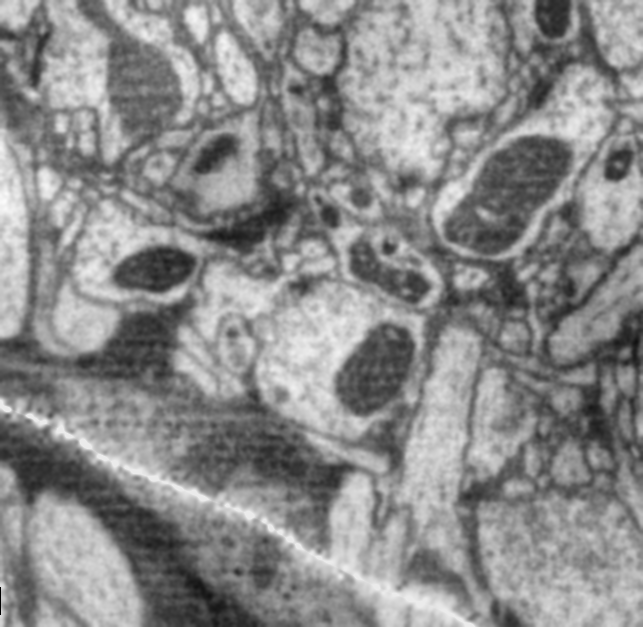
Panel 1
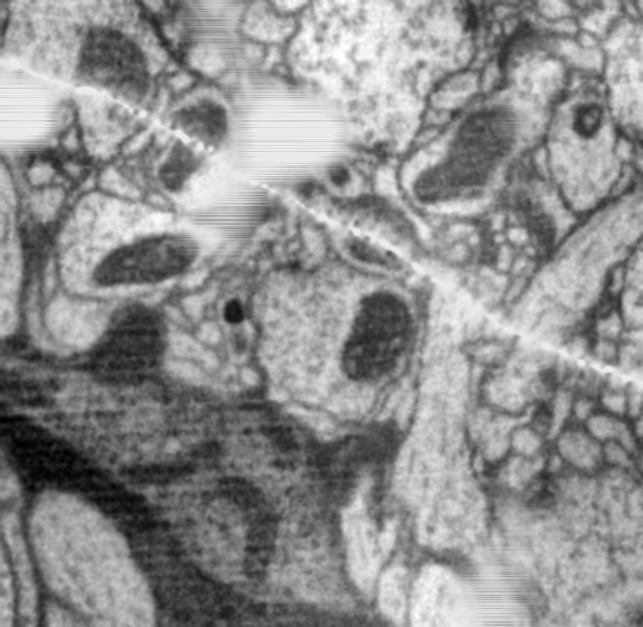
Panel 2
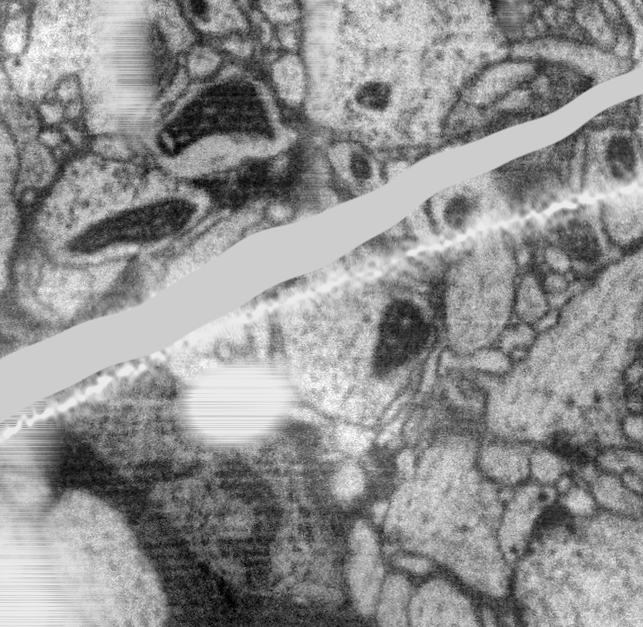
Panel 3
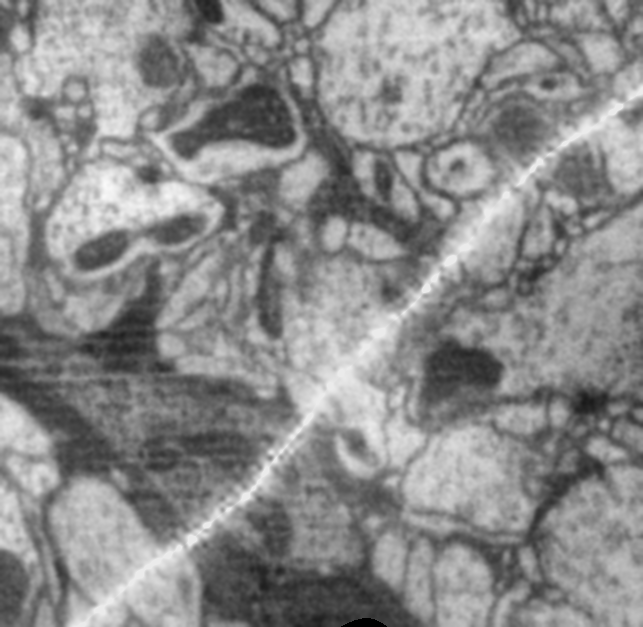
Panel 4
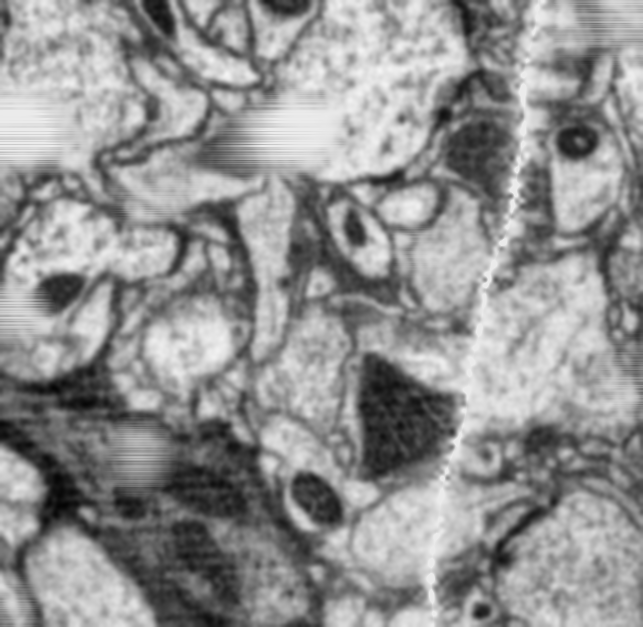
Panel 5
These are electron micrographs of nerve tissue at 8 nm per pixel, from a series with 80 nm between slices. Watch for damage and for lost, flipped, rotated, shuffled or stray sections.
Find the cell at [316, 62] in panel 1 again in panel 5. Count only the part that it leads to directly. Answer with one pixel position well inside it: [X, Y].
[229, 27]

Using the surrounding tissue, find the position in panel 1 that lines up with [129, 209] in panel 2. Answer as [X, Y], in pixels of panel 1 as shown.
[135, 219]

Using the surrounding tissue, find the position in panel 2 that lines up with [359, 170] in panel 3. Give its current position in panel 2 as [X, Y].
[339, 186]

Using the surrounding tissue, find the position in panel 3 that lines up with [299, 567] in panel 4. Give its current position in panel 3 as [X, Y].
[270, 602]

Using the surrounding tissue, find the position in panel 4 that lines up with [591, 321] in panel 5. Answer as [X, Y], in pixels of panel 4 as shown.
[635, 295]

